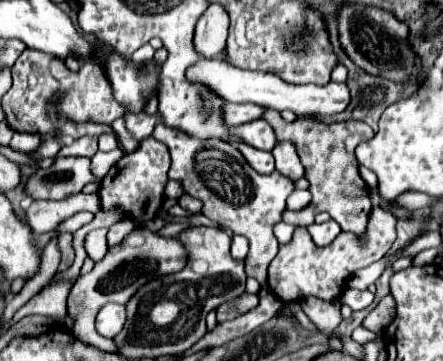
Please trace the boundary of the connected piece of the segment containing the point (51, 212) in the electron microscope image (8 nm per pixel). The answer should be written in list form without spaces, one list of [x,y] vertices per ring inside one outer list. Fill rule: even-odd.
[[[78,193],[64,201],[34,201],[34,213],[26,213],[26,221],[36,235],[42,235],[54,231],[58,223],[80,211],[98,213],[98,195]]]

